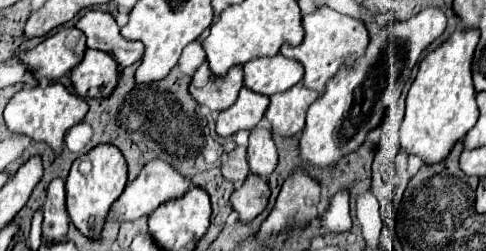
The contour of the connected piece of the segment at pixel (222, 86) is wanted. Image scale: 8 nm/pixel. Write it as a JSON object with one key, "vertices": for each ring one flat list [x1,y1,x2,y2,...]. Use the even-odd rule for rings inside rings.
{"vertices":[[204,62,192,76,190,94,192,98,208,106,212,112,222,112,234,104,242,88,242,66,232,66,226,76,216,76,210,72,208,62]]}

